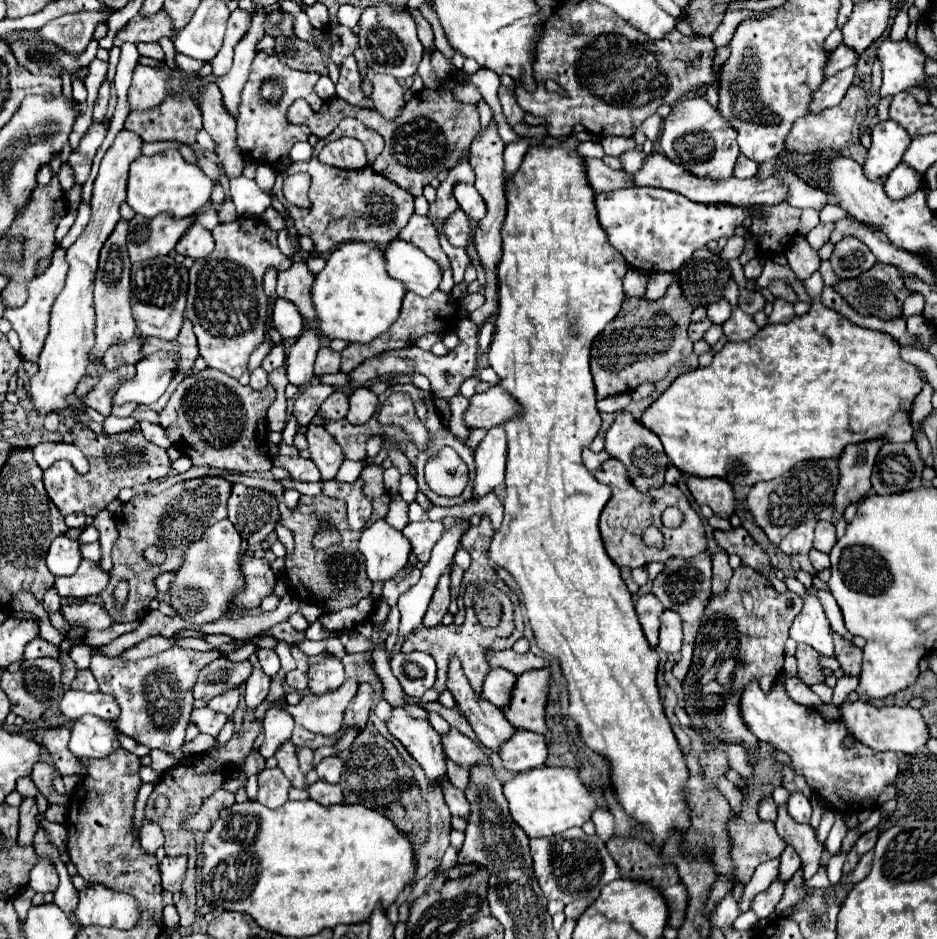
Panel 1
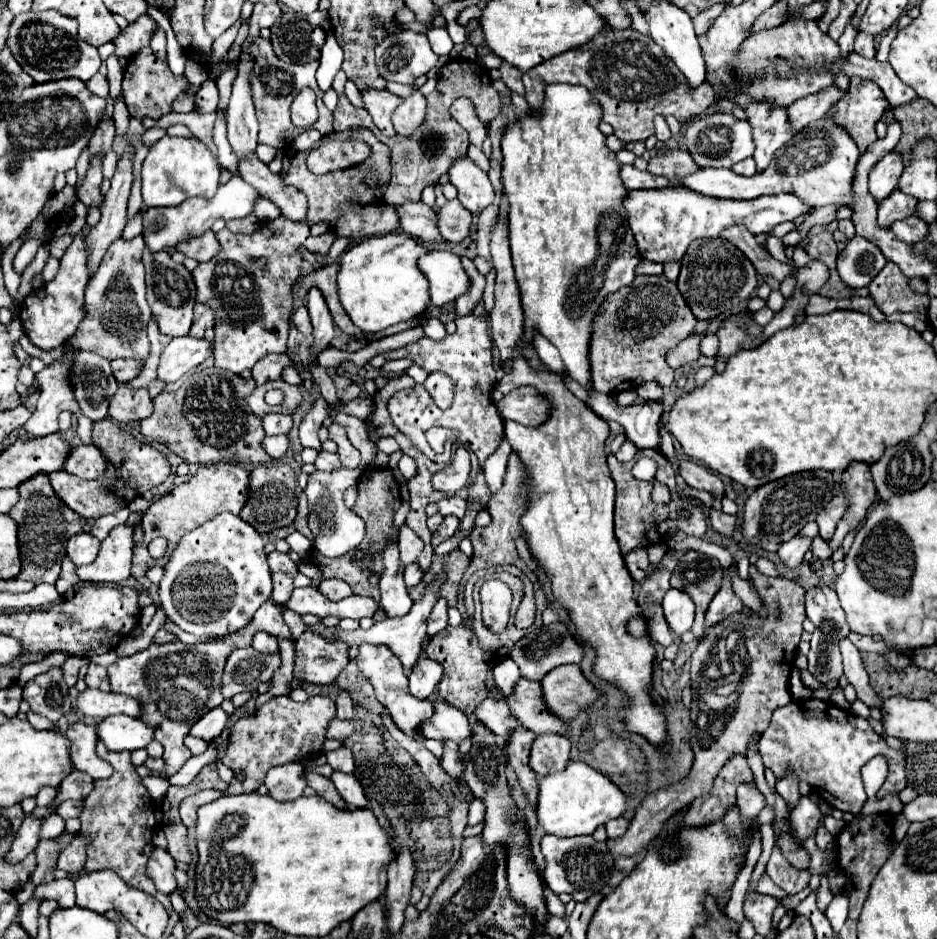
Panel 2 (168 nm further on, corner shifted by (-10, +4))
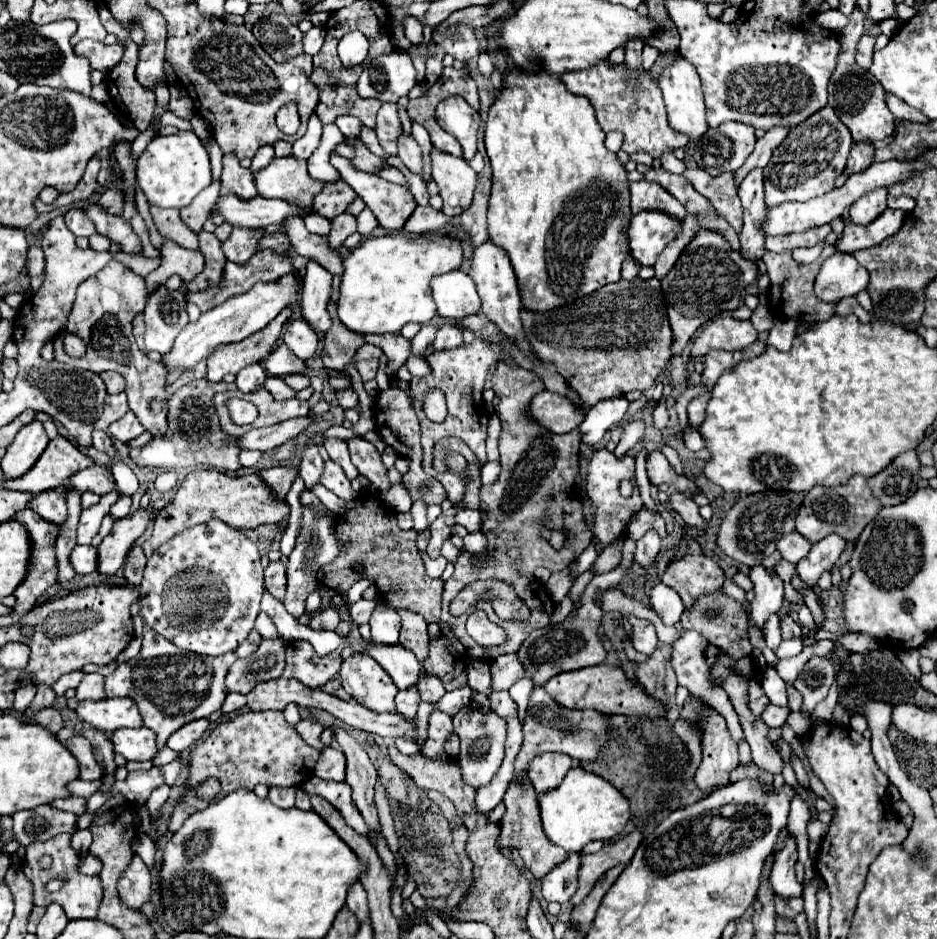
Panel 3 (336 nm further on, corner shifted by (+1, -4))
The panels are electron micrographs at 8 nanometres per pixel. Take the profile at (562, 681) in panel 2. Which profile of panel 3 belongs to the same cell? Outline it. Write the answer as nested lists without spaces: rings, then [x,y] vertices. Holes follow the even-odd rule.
[[[599,664],[589,666],[573,672],[563,672],[559,676],[553,676],[545,684],[545,690],[565,708],[597,708],[605,714],[623,714],[623,716],[643,716],[643,718],[665,718],[665,706],[649,696],[643,686],[637,680],[627,678],[623,668]]]

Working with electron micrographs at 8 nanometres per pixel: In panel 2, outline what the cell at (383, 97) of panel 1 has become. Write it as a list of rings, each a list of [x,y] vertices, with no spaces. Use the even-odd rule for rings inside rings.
[[[414,90],[404,102],[392,112],[392,124],[396,128],[396,134],[400,136],[410,136],[416,126],[424,120],[426,114],[426,98],[422,96],[420,90]]]

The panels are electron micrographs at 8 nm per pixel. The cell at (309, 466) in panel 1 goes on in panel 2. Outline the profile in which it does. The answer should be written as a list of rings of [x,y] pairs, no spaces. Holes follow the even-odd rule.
[[[320,452],[316,462],[314,462],[316,470],[322,470],[322,472],[332,472],[332,470],[338,470],[340,468],[340,460],[338,460],[338,454],[328,454],[328,452]]]

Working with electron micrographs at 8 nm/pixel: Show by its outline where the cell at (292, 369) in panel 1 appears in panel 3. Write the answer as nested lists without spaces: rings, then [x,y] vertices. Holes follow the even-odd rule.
[[[315,260],[307,262],[307,274],[301,288],[301,308],[303,318],[319,334],[323,334],[331,324],[327,312],[327,304],[331,300],[331,280],[333,276],[325,268],[321,268],[321,264],[317,264]]]

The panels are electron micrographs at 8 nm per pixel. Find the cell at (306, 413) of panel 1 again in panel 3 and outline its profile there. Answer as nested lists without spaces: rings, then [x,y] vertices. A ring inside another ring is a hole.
[[[311,444],[305,448],[301,464],[299,464],[299,476],[305,482],[305,488],[311,490],[313,486],[319,484],[321,478],[321,468],[323,468],[323,458],[319,456],[319,450]]]

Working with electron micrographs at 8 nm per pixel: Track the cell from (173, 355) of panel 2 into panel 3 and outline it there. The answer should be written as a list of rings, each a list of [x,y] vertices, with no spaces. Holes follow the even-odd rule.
[[[285,274],[275,282],[259,282],[245,294],[235,294],[225,302],[217,304],[217,308],[203,312],[197,322],[189,322],[175,340],[175,346],[169,354],[163,356],[163,364],[167,370],[173,368],[193,368],[199,360],[207,358],[217,346],[241,342],[245,336],[265,328],[281,310],[293,306],[299,300],[299,278],[295,274]]]

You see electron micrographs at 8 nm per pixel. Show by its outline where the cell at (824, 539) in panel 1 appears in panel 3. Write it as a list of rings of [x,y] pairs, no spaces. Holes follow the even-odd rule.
[[[857,474],[849,480],[845,486],[817,486],[805,494],[805,500],[801,504],[801,512],[797,514],[795,528],[799,534],[803,534],[811,544],[817,544],[829,534],[841,534],[847,542],[855,542],[863,528],[875,519],[877,512],[881,510],[881,502],[871,494],[871,488],[867,486],[867,478]]]

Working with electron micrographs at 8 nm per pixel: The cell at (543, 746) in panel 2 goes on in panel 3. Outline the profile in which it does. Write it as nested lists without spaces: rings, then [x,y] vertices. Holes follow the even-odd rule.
[[[541,754],[531,762],[529,768],[529,780],[537,792],[537,796],[543,796],[545,792],[551,792],[561,784],[565,774],[575,766],[575,760],[567,754]]]

